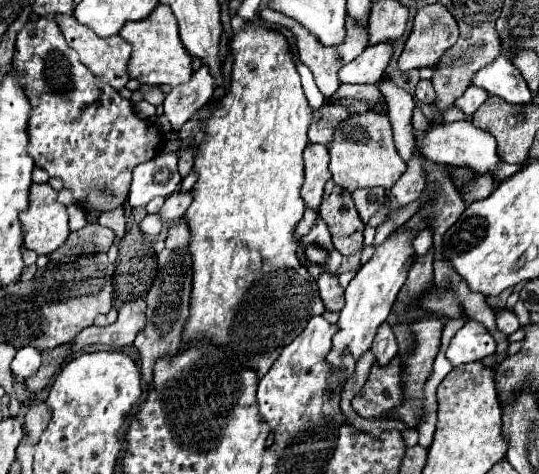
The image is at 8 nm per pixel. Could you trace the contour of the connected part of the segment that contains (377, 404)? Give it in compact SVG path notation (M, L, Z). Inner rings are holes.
M400 356L392 358L388 366L374 364L370 370L370 376L362 390L352 398L352 408L362 418L392 418L392 412L404 404L404 392L402 392L402 362Z

